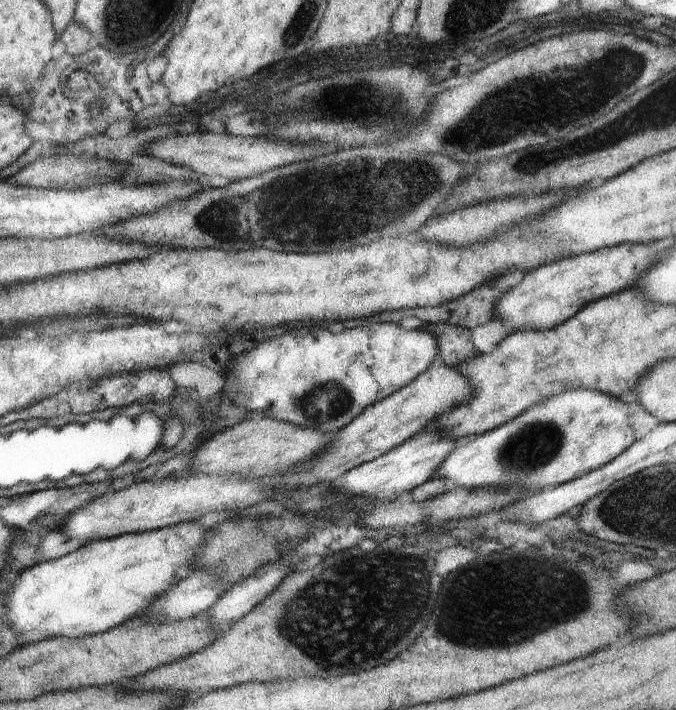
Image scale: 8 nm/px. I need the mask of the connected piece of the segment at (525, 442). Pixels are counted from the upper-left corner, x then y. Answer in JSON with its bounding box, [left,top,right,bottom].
[436,389,634,492]

